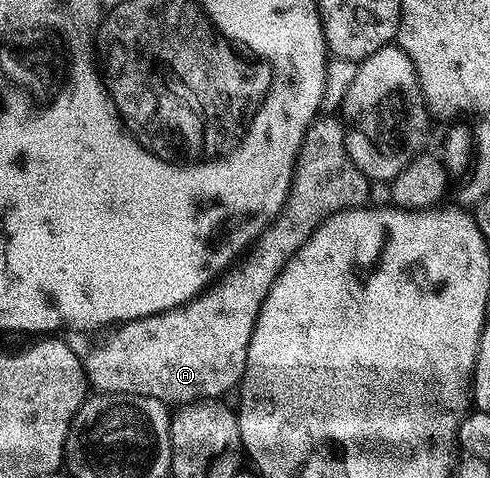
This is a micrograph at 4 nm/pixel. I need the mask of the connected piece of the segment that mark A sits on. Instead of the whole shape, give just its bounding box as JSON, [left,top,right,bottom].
[84,116,371,408]

